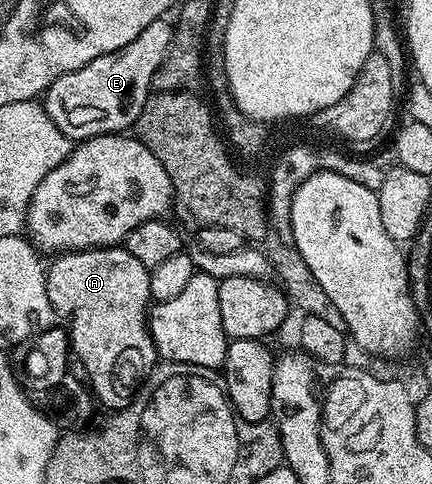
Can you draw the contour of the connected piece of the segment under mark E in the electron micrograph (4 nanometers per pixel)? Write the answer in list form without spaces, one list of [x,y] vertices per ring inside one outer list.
[[[163,18],[149,22],[149,26],[145,26],[145,30],[119,52],[93,58],[93,62],[81,66],[81,70],[61,74],[41,100],[49,118],[53,118],[53,126],[72,142],[126,133],[141,114],[153,76],[169,50],[172,25],[167,22]]]

